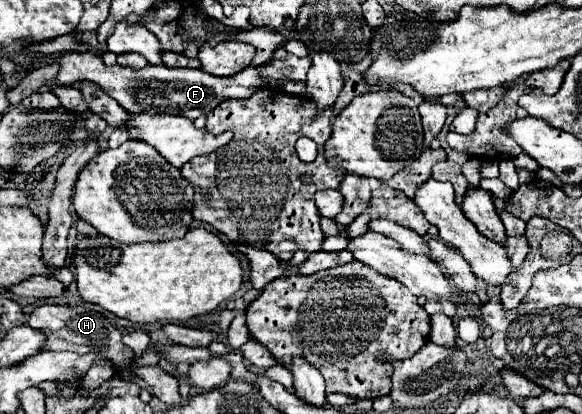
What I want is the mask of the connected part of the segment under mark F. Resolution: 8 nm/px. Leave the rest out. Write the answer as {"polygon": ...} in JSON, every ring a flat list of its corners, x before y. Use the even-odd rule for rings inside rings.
{"polygon":[[65,53,61,59,61,71,53,83,47,83,41,89,49,89,53,85,75,85,77,81,97,83,107,95,111,95,125,111,129,113,171,113,185,115,187,119,197,119,199,115,207,115,221,101,228,99,248,99,265,83,265,77,271,79,295,79,305,81,307,71,311,67,309,57,287,55,283,61,271,61,263,65,263,69,247,67,231,77,219,77,205,73,201,69,171,69,165,65,147,65,141,71,121,67,121,65,105,65,101,55,97,53]]}

